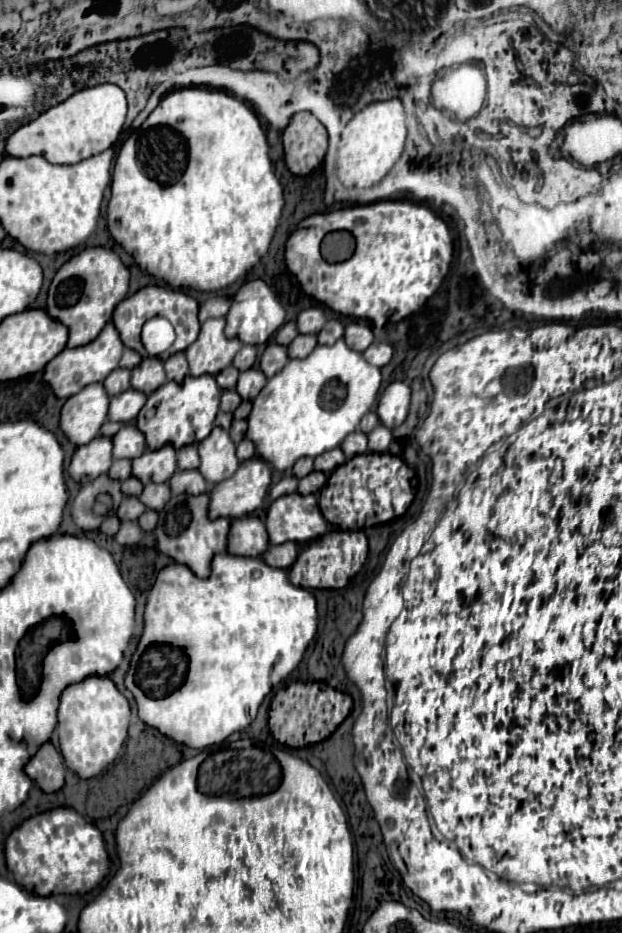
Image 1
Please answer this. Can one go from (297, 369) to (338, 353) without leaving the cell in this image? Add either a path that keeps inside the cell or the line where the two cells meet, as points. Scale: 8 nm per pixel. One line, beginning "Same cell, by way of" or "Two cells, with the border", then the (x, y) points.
Same cell, by way of (299, 375)

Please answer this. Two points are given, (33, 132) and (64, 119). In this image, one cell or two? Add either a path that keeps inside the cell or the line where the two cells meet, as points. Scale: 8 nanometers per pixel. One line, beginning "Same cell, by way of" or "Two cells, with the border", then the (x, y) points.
Same cell, by way of (47, 126)

